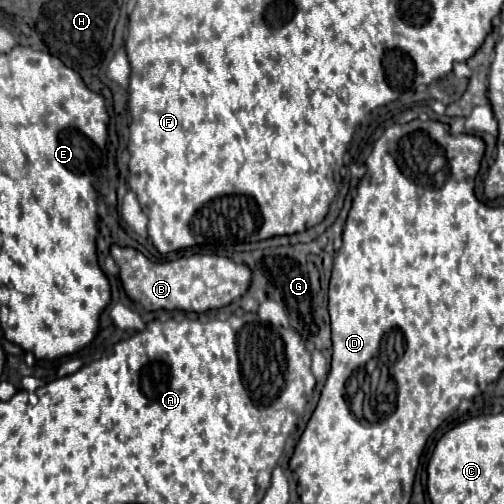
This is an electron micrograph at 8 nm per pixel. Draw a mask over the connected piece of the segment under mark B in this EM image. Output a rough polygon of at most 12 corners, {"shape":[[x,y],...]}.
{"shape":[[112,244],[144,310],[222,308],[248,290],[246,264],[212,254],[150,262]]}

